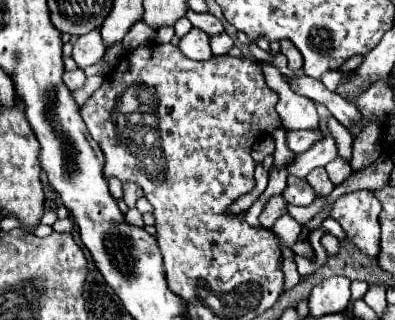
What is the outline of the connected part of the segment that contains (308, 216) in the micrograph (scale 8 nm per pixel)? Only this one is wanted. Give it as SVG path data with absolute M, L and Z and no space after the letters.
M316 198L310 206L306 208L300 208L300 206L288 206L288 214L302 226L306 226L318 212L322 212L322 208L326 206L326 198Z

